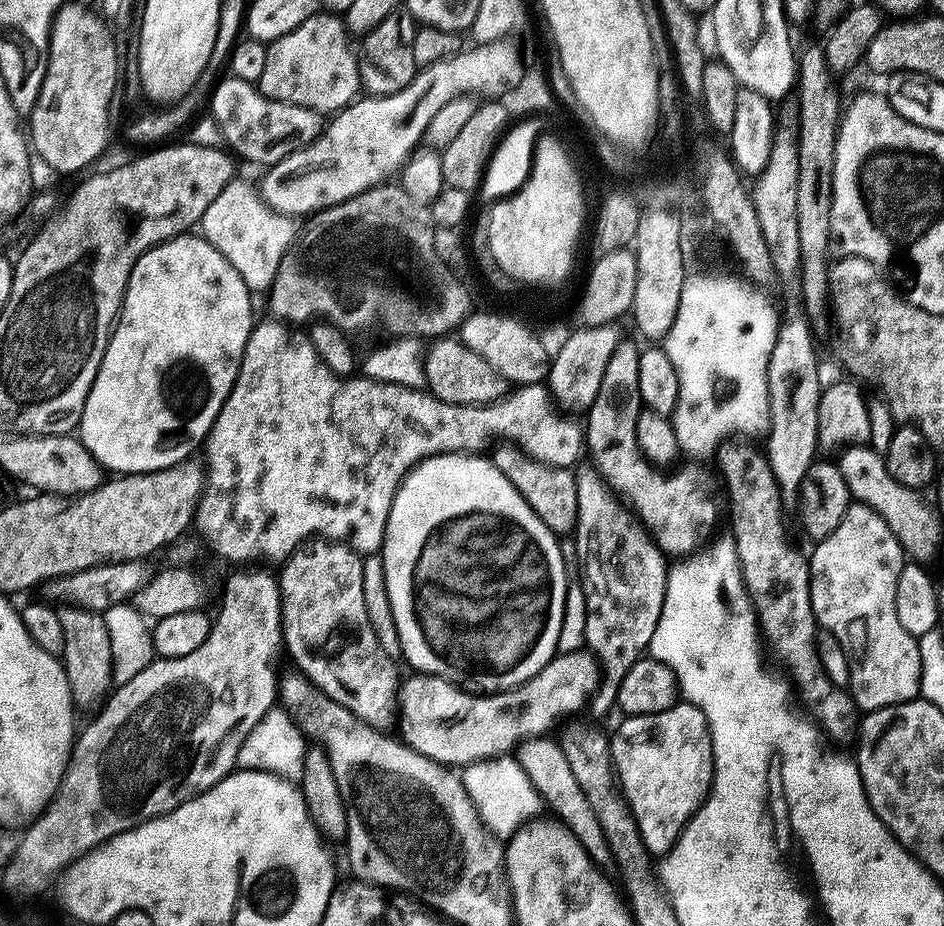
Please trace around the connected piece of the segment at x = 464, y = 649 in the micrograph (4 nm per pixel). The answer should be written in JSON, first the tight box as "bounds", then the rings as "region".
{"bounds":[384,452,566,694],"region":[[[446,452],[429,456],[420,461],[396,489],[396,497],[388,515],[384,546],[384,573],[386,574],[386,590],[390,594],[390,606],[394,610],[394,622],[398,626],[398,638],[403,659],[413,664],[415,671],[430,676],[442,676],[457,686],[475,690],[480,694],[503,692],[505,688],[516,688],[526,682],[542,666],[546,666],[557,655],[556,643],[558,630],[562,630],[562,614],[566,598],[566,574],[560,553],[560,540],[557,533],[544,525],[542,518],[534,514],[534,510],[521,498],[520,491],[498,470],[491,459],[480,457],[480,454],[461,454]]]}

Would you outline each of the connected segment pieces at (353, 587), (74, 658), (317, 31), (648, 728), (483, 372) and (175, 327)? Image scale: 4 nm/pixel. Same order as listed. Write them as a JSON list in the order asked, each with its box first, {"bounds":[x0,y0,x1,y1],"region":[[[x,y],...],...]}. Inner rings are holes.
[{"bounds":[278,538,398,729],"region":[[[312,538],[300,545],[278,572],[282,644],[313,685],[324,684],[327,699],[348,708],[359,720],[387,729],[398,696],[397,661],[378,646],[366,618],[361,553],[343,542]]]},{"bounds":[58,606,114,709],"region":[[[71,606],[59,609],[58,622],[62,624],[62,638],[64,639],[62,663],[73,705],[77,709],[92,707],[95,709],[105,703],[114,684],[112,678],[112,633],[109,625],[101,613],[88,612],[84,608]]]},{"bounds":[258,14,361,114],"region":[[[317,14],[302,22],[290,34],[268,44],[266,70],[258,88],[268,98],[297,104],[321,114],[335,114],[348,107],[361,91],[357,53],[348,45],[350,33],[345,21],[336,14]]]},{"bounds":[610,702,712,853],"region":[[[677,702],[661,712],[649,716],[629,716],[621,721],[620,729],[610,736],[610,755],[619,791],[636,821],[643,847],[649,853],[669,852],[692,815],[708,799],[712,786],[712,736],[708,733],[704,712],[687,702]]]},{"bounds":[423,338,506,406],"region":[[[436,338],[431,341],[432,349],[423,357],[423,372],[427,391],[438,397],[442,402],[451,404],[474,404],[483,406],[493,403],[505,395],[506,381],[499,372],[488,365],[474,350],[470,350],[465,344],[456,338]]]},{"bounds":[78,234,254,474],"region":[[[181,234],[175,236],[172,240],[166,240],[148,252],[144,252],[142,258],[136,260],[136,265],[124,291],[124,302],[120,305],[120,315],[113,327],[112,335],[108,337],[108,348],[104,352],[98,374],[90,386],[90,394],[86,398],[78,421],[78,439],[101,469],[108,471],[109,468],[112,471],[109,473],[112,474],[157,472],[163,468],[181,464],[183,460],[187,460],[193,455],[192,451],[199,444],[201,447],[207,441],[208,431],[212,429],[212,424],[234,386],[240,363],[244,357],[244,347],[254,327],[252,299],[254,299],[253,293],[246,286],[242,274],[238,274],[238,270],[234,270],[234,266],[230,266],[230,262],[225,256],[209,240],[205,240],[203,235]]]}]

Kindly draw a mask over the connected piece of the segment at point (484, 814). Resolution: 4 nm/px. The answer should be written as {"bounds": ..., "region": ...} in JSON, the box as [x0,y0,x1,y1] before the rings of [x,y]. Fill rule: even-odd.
{"bounds":[462,758,541,838],"region":[[[516,758],[476,760],[463,769],[462,783],[468,799],[476,806],[480,821],[497,838],[513,836],[522,825],[541,815],[540,793]]]}

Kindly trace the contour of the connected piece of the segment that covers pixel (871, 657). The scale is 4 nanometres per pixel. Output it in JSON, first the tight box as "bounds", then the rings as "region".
{"bounds":[810,502,921,713],"region":[[[853,502],[848,505],[846,514],[842,518],[842,522],[838,522],[838,530],[834,530],[834,534],[830,534],[826,539],[819,541],[815,545],[816,548],[810,552],[810,598],[812,599],[812,612],[816,615],[816,623],[823,631],[834,634],[834,638],[838,638],[838,642],[842,646],[842,650],[848,655],[848,682],[847,687],[852,693],[852,699],[856,701],[857,709],[863,710],[865,713],[873,712],[879,708],[885,708],[891,704],[901,704],[907,700],[915,700],[921,695],[920,693],[920,658],[917,637],[910,635],[902,622],[898,622],[898,614],[894,610],[894,590],[898,586],[898,574],[906,563],[906,553],[900,547],[900,540],[892,532],[884,517],[875,511],[868,504]]]}

